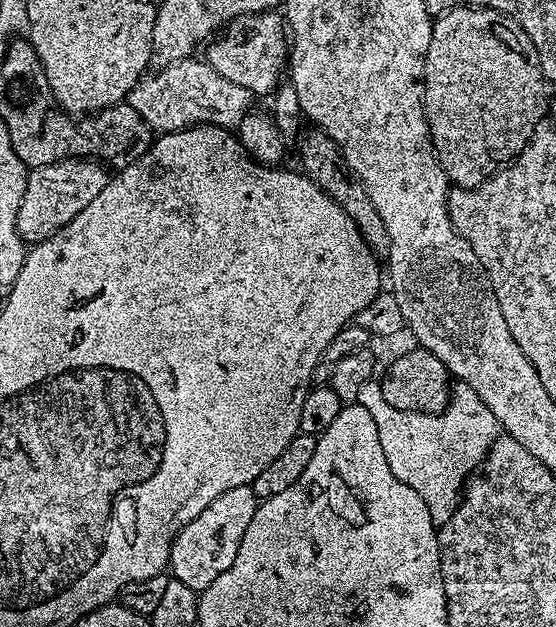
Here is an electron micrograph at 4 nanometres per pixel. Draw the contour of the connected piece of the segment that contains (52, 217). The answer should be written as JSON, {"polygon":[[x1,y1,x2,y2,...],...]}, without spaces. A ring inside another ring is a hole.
{"polygon":[[72,158,30,169,25,198,21,198,21,210,17,210,17,230,21,238,28,245,39,244,73,222,73,218,77,218,77,214,105,190,108,179,108,169,100,161,90,158]]}

